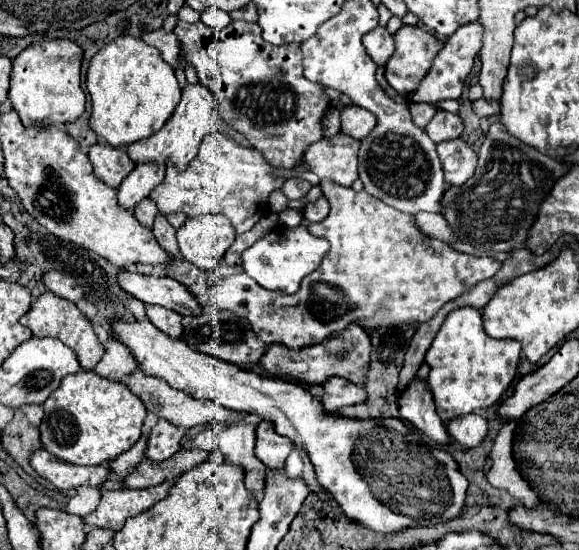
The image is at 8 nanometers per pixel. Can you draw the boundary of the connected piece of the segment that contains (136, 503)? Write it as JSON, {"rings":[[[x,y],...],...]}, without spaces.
{"rings":[[[166,481],[148,489],[118,489],[118,491],[102,489],[102,497],[96,511],[86,515],[82,521],[92,527],[120,531],[128,517],[138,515],[150,509],[160,499],[164,499],[170,487],[172,483]]]}

